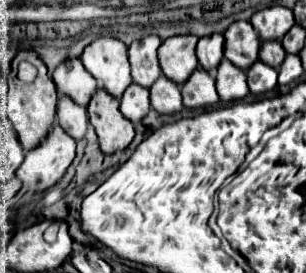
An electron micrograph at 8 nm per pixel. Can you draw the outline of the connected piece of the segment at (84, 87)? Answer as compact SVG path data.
M67 58L53 72L53 82L59 92L71 96L77 104L87 106L97 88L95 78L81 66L79 58Z

